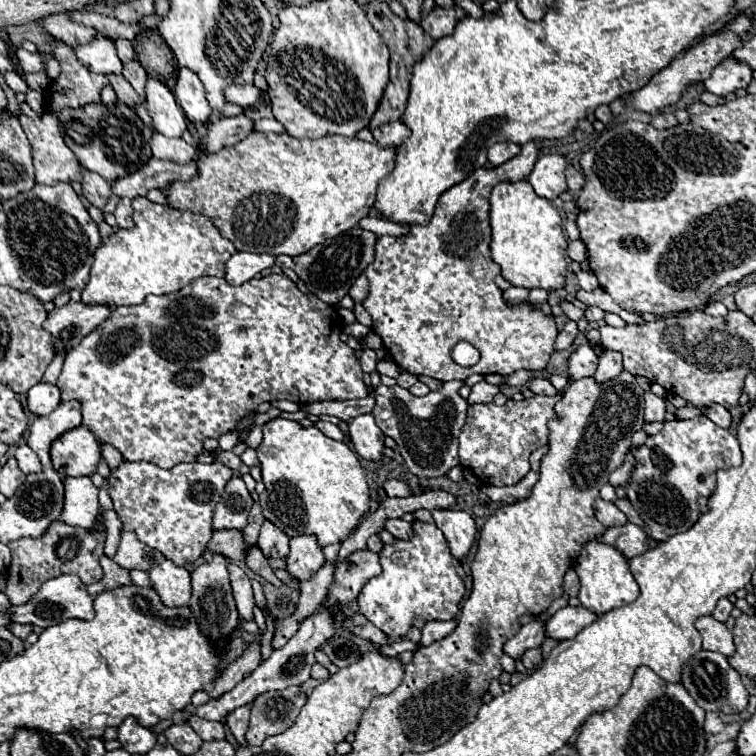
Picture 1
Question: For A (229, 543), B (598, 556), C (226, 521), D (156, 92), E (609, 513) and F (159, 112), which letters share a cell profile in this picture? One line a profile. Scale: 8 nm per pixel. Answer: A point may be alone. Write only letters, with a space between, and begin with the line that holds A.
A
B
C
D F
E

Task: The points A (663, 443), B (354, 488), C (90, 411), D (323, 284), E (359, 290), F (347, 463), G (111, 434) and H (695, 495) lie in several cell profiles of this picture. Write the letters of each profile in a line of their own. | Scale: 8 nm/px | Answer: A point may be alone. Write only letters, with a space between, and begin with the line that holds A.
A H
B F
C G
D
E

